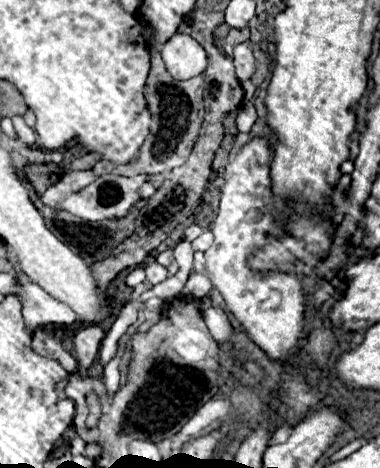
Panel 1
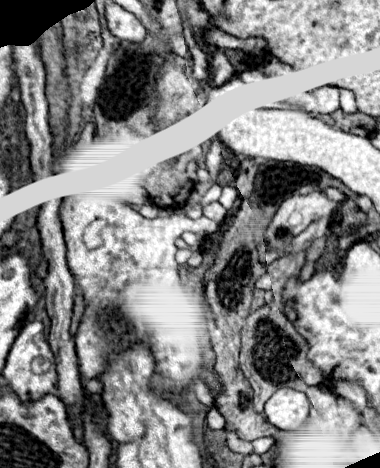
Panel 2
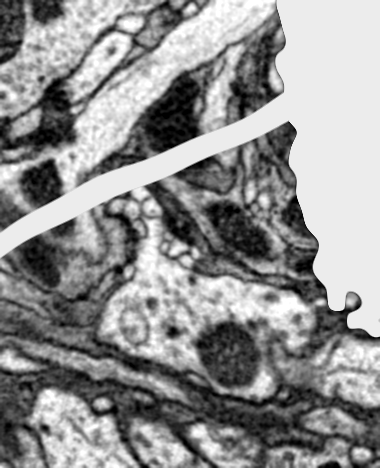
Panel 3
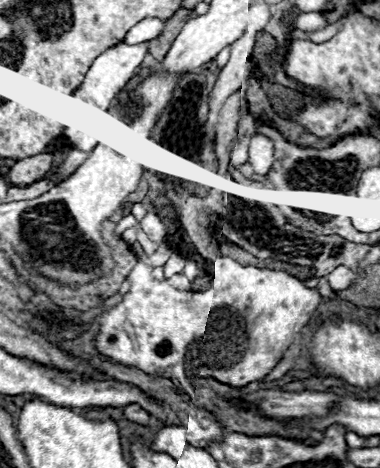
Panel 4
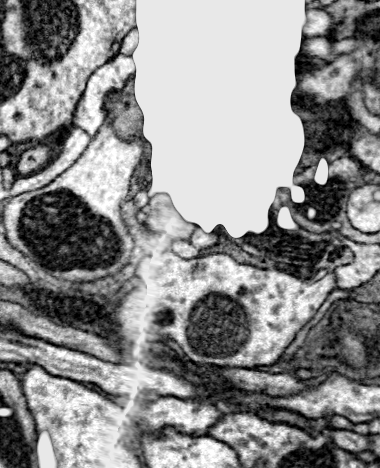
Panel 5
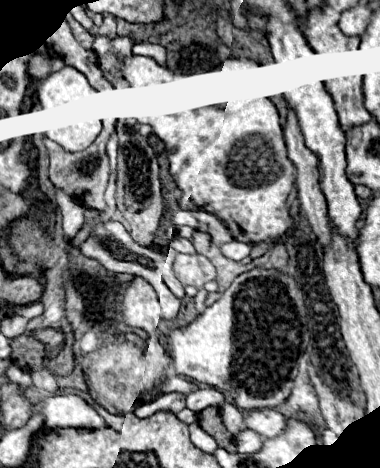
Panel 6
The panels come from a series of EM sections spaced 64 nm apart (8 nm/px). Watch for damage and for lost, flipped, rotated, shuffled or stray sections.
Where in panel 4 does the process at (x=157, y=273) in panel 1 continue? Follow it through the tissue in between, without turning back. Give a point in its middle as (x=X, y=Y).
(x=157, y=232)

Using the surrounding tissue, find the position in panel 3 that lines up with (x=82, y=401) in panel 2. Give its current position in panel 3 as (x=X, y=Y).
(x=290, y=418)

